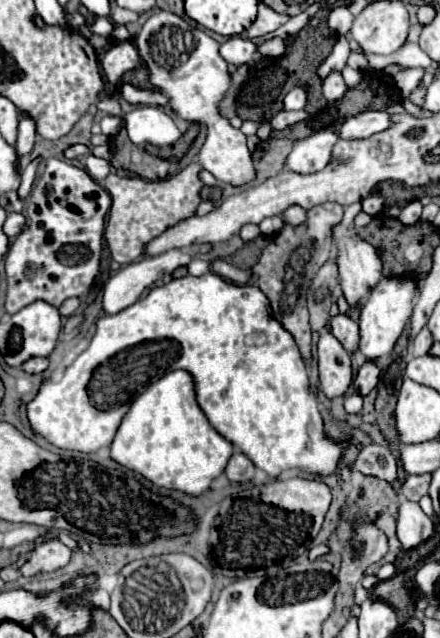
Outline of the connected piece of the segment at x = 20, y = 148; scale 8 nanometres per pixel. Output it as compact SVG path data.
M20 112L18 142L16 142L16 152L18 152L16 170L18 170L18 172L22 172L22 168L20 168L20 160L32 152L34 142L36 142L36 124L34 124L34 120L32 120L30 116L26 116L26 112Z

